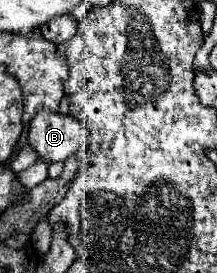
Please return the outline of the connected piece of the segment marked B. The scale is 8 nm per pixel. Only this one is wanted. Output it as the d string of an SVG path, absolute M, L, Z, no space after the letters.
M42 108L30 122L28 140L42 160L62 162L78 152L82 142L88 140L88 132L74 116Z

